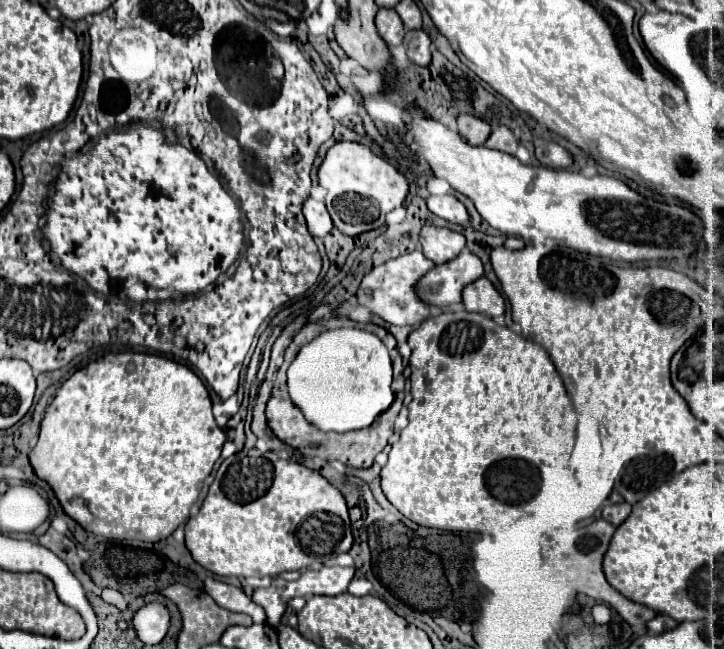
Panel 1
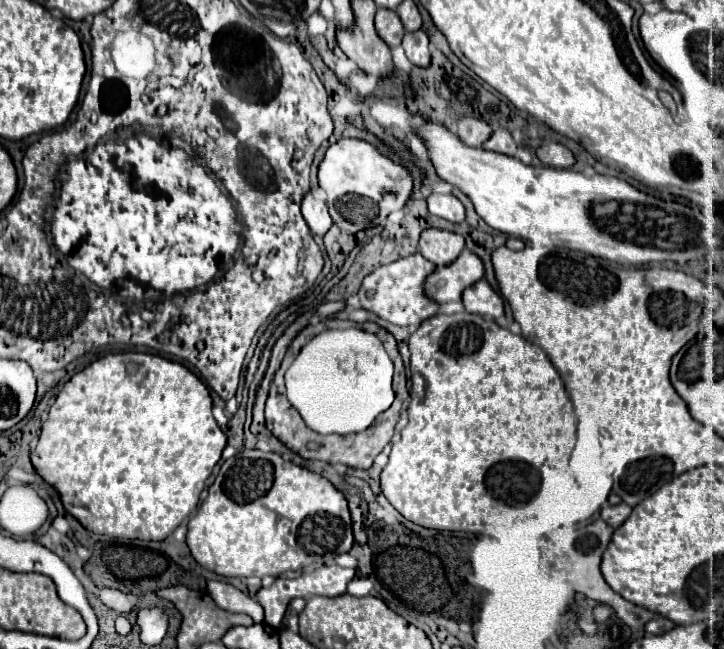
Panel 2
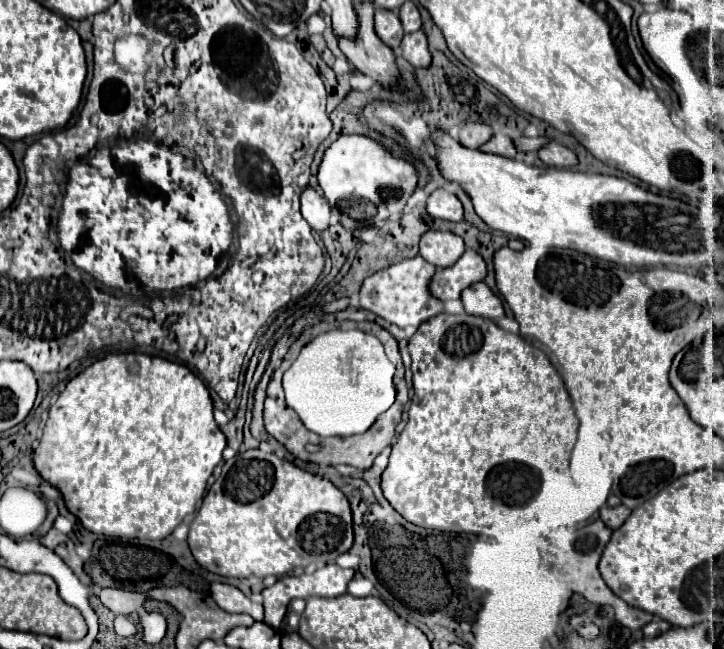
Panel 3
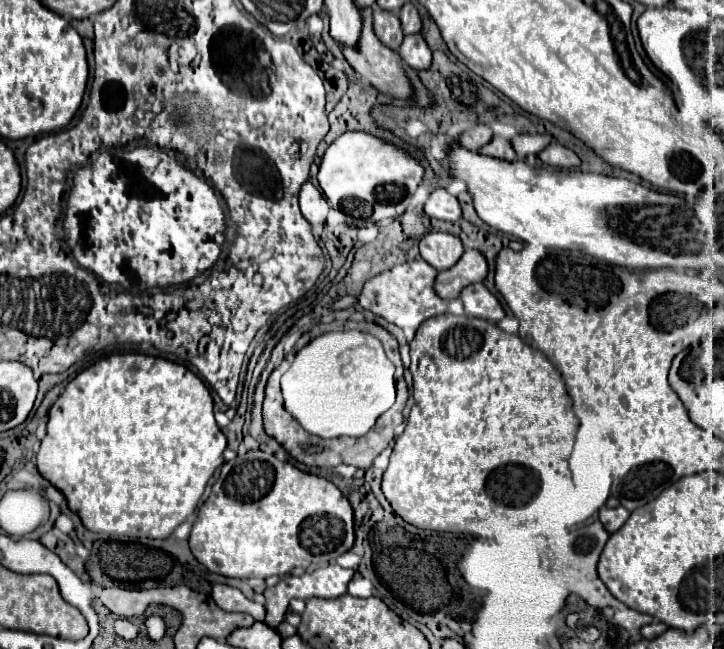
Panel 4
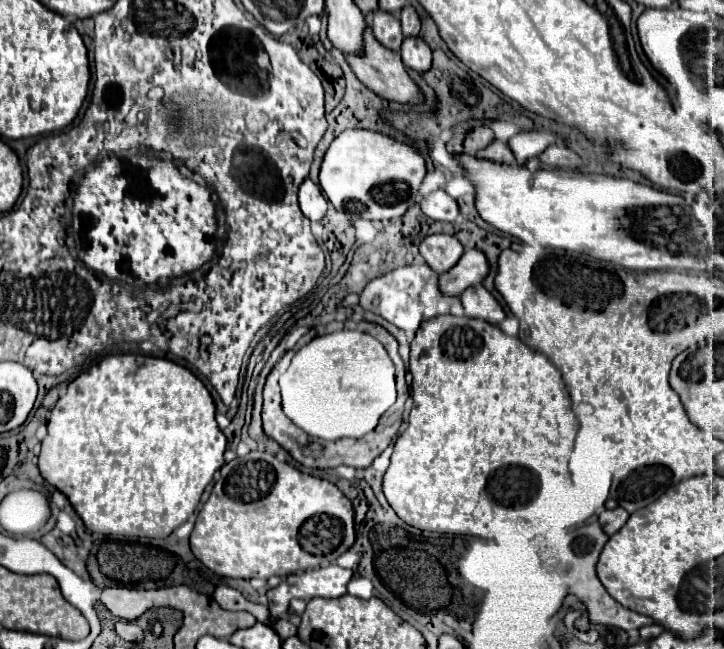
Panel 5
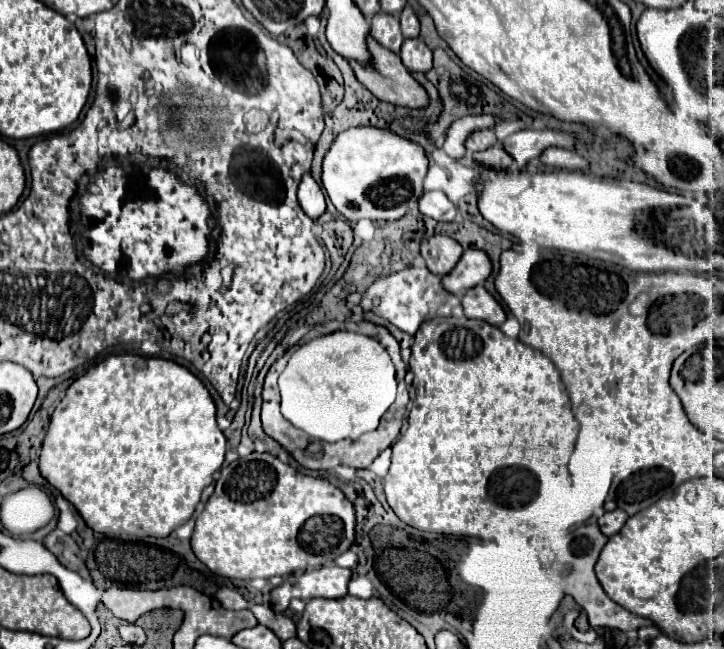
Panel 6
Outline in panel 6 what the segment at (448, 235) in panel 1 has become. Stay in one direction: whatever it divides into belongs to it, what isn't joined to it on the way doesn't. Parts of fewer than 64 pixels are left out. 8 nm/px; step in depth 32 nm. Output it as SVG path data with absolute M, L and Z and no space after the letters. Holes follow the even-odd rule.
M432 236L422 244L420 252L426 260L428 270L442 278L448 272L452 272L452 268L458 264L462 256L462 246L450 236Z

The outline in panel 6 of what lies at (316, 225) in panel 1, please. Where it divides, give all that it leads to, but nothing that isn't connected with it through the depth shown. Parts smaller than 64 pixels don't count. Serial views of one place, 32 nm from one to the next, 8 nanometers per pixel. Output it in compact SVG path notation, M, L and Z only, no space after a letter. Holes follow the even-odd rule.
M306 172L302 176L302 182L298 186L298 200L300 200L302 210L310 218L318 218L326 210L326 196L324 196L320 184L314 180L312 172Z

